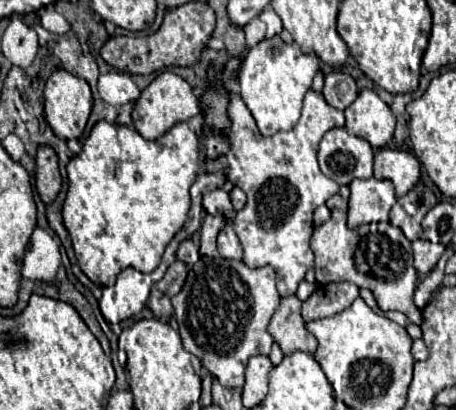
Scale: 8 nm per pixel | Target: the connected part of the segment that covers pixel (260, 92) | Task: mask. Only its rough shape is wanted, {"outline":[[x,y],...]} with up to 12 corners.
{"outline":[[279,35],[245,53],[239,93],[263,135],[295,127],[319,57]]}

